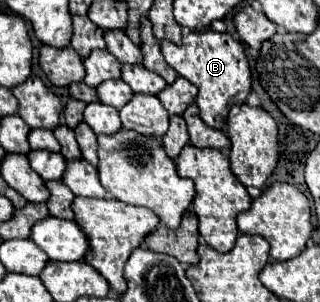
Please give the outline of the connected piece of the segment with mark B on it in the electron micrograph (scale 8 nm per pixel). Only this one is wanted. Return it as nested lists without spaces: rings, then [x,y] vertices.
[[[193,30],[183,36],[183,44],[177,46],[173,42],[161,42],[161,52],[167,64],[191,84],[199,88],[197,106],[201,120],[211,128],[223,128],[227,122],[229,108],[233,104],[243,104],[247,100],[251,88],[251,70],[245,58],[245,48],[241,42],[231,38],[229,34],[221,34],[215,30]]]

